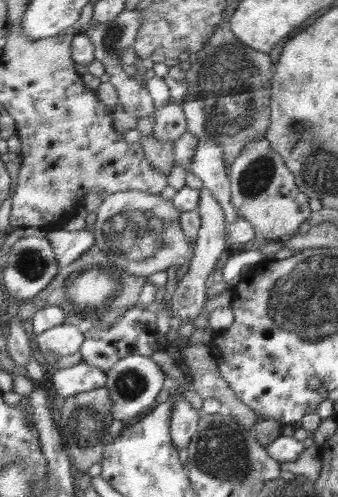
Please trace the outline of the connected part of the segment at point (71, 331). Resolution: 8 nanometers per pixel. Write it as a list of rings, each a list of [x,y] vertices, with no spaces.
[[[74,321],[70,324],[61,324],[37,335],[36,340],[42,354],[46,358],[52,356],[72,356],[82,350],[86,334],[80,330]]]

